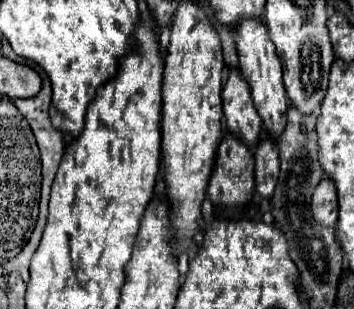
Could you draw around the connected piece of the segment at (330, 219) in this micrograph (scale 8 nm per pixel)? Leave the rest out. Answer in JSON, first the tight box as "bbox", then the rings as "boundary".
{"bbox":[311,179,337,227],"boundary":[[[323,179],[311,199],[313,219],[323,227],[333,227],[337,223],[337,191],[329,179]]]}

